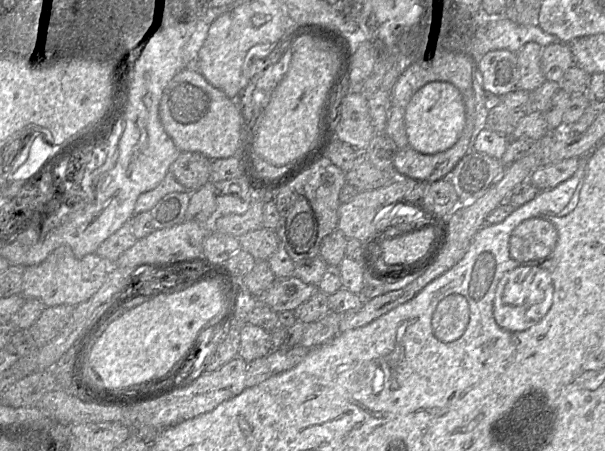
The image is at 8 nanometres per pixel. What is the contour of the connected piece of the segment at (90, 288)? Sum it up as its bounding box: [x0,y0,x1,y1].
[21,245,111,307]

